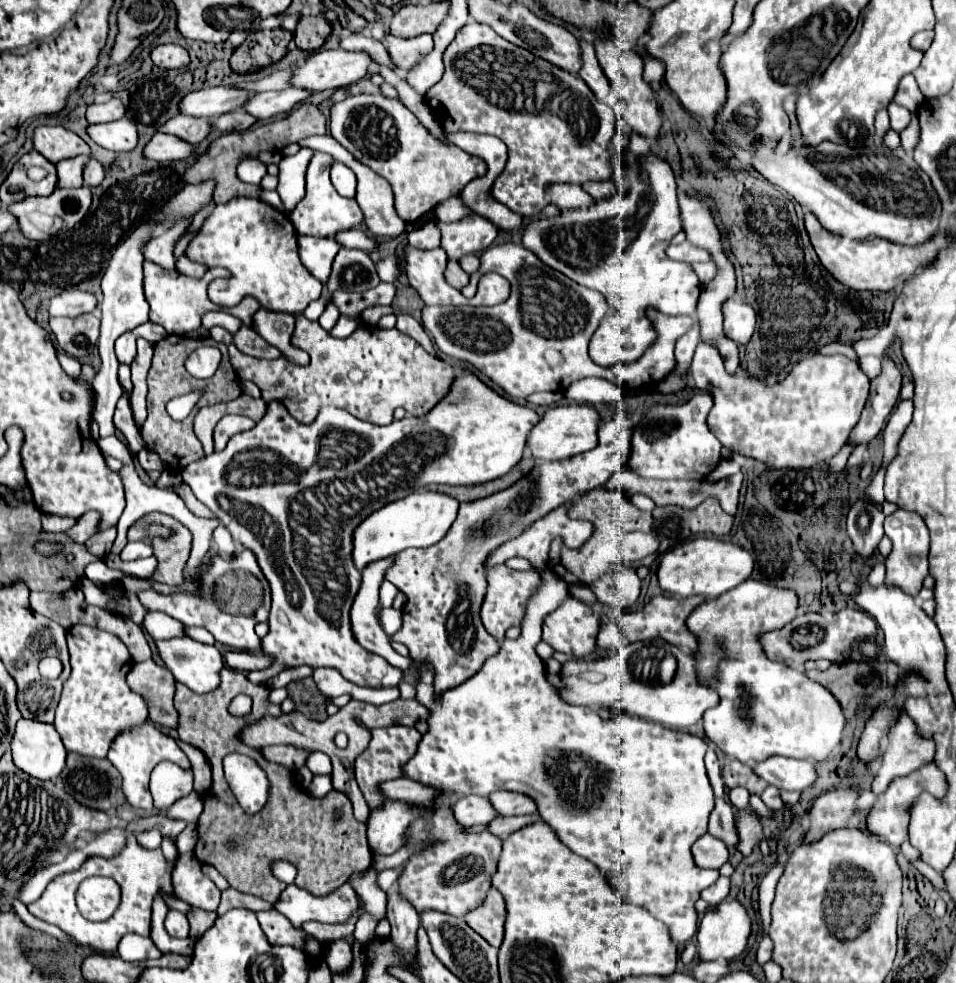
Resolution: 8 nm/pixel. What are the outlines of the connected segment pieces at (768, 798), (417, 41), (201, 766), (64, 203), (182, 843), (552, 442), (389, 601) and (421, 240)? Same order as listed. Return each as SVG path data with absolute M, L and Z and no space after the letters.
M768 786L768 788L762 792L760 798L762 798L764 804L766 804L768 808L772 808L774 812L778 812L778 810L784 808L784 802L782 802L782 798L780 798L780 790L778 790L776 786Z
M384 20L384 44L402 78L406 78L406 74L432 52L430 34L420 34L416 38L392 38L392 34L388 34L388 20Z
M176 740L176 742L178 742L178 746L186 752L188 760L192 762L194 790L196 790L198 794L204 794L204 792L210 788L210 764L208 764L206 756L204 756L200 750L196 750L194 746L190 746L190 744L182 742L182 740Z
M88 186L62 188L62 190L54 190L50 196L44 196L44 198L24 198L24 202L16 202L16 204L8 206L8 212L12 212L12 216L16 216L18 230L26 238L48 240L54 234L58 234L60 230L70 230L76 222L80 222L84 218L84 214L88 212L90 202L92 202L92 196L90 196Z
M192 824L186 826L186 830L178 836L178 842L176 842L176 848L178 852L192 852L194 846L196 846L196 840L198 840L198 832L196 832L196 826L192 828Z
M582 404L552 406L528 434L526 448L534 460L564 460L568 456L592 450L596 446L598 420L600 416L592 406Z
M384 580L379 589L381 607L391 607L398 592L393 584L390 584L388 580Z
M436 220L426 222L422 228L416 228L408 234L408 244L420 250L432 250L440 246L440 228Z

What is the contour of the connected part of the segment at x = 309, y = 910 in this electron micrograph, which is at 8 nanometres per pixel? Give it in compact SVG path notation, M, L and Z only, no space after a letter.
M347 882L336 892L328 896L312 896L310 892L296 888L290 884L274 904L278 912L282 912L296 928L308 920L318 922L344 922L353 913L353 905L359 905L355 890Z

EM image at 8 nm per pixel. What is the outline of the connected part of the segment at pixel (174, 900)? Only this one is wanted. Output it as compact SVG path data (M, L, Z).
M161 892L161 893L162 893L162 896L166 902L167 906L169 907L169 909L176 909L176 910L182 911L186 914L192 909L192 906L183 902L176 896L172 896L165 892Z

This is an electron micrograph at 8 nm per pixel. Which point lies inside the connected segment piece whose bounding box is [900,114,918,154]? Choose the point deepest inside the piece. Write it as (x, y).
(909, 136)

